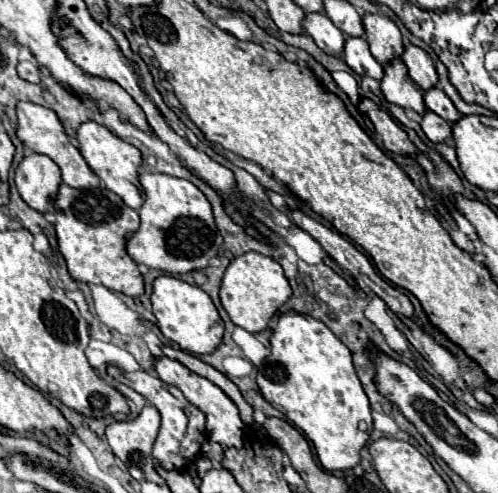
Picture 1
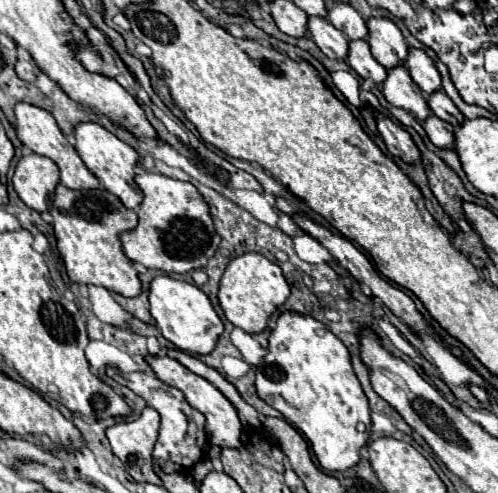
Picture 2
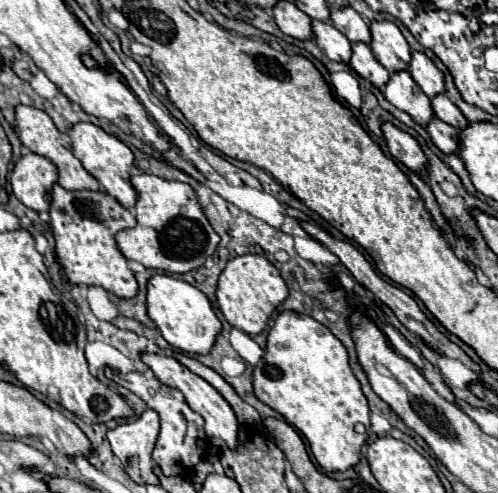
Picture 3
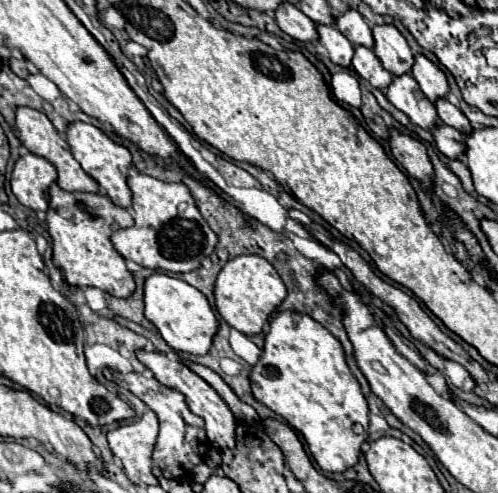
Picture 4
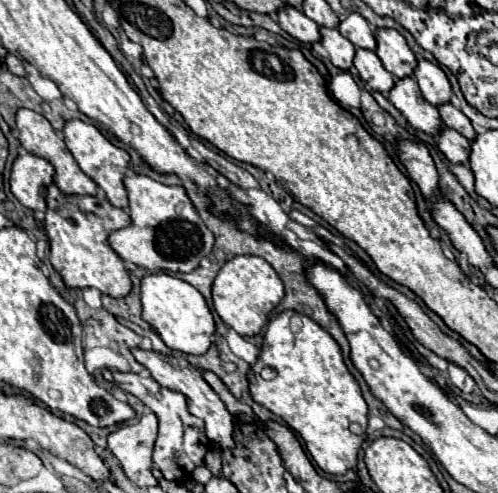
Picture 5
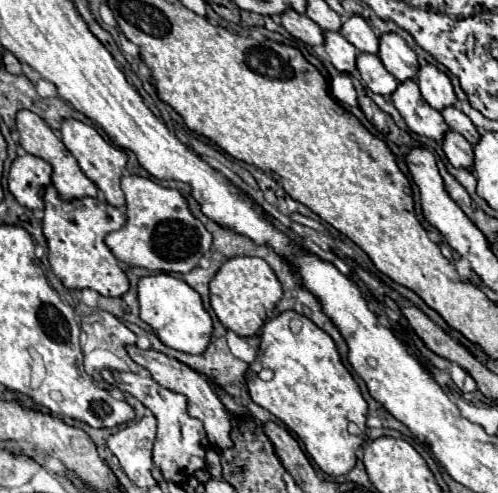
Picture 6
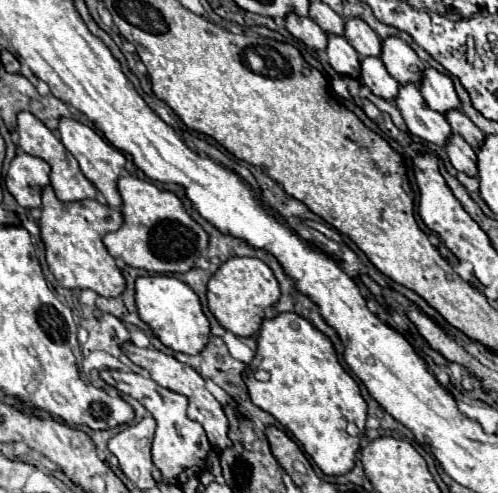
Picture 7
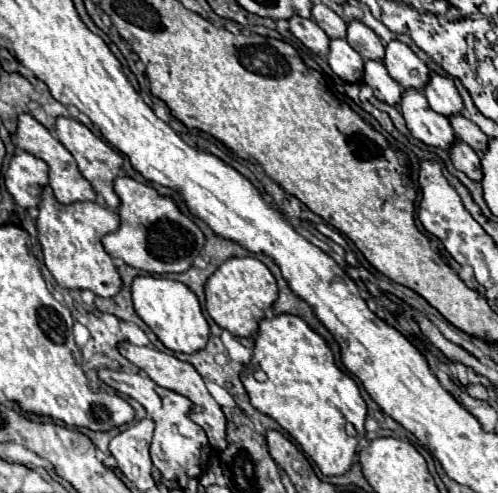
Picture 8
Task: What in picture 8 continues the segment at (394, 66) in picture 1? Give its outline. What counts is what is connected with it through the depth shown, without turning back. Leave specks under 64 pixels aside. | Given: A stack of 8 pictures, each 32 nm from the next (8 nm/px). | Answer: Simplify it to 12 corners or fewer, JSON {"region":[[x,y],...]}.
{"region":[[416,88],[398,104],[410,134],[428,146],[450,148],[454,132]]}

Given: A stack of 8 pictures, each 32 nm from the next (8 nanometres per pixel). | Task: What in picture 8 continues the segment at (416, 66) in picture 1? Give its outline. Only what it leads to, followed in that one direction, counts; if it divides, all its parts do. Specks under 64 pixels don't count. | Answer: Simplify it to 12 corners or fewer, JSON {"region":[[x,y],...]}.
{"region":[[430,72],[422,92],[430,108],[450,116],[464,110],[452,78]]}

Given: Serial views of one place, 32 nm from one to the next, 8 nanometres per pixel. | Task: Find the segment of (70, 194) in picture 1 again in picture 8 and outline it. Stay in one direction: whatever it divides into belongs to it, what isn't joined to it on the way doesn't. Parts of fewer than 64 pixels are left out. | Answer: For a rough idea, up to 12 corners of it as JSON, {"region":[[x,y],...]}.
{"region":[[42,190],[36,220],[60,288],[116,296],[122,278],[102,246],[116,210],[60,204]]}

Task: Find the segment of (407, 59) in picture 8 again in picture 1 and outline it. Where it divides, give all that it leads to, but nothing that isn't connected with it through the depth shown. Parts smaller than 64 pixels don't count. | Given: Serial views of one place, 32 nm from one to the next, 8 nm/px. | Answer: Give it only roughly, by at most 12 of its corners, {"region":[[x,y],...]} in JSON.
{"region":[[362,14],[370,52],[386,64],[404,50],[388,16]]}

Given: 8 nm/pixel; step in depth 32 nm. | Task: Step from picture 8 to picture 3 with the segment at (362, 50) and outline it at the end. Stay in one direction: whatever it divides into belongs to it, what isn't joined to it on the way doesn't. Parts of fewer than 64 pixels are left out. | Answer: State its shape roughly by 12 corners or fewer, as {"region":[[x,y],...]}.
{"region":[[330,6],[330,22],[350,40],[370,44],[364,18],[350,6]]}

